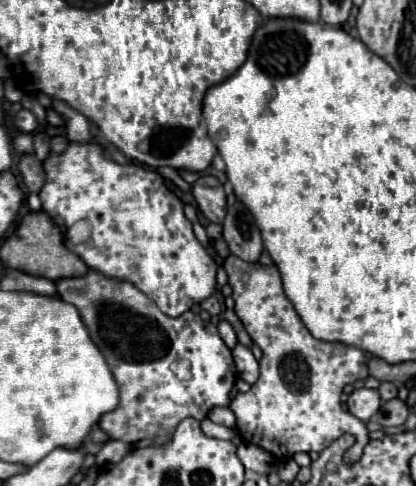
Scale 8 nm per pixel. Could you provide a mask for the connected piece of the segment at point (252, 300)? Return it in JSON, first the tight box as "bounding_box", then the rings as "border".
{"bounding_box":[224,256,370,462],"border":[[[228,256],[224,262],[224,270],[228,272],[228,282],[232,286],[232,298],[236,302],[234,310],[242,320],[250,338],[262,348],[262,354],[264,354],[260,360],[258,382],[252,384],[252,388],[246,394],[242,392],[236,394],[236,398],[230,402],[230,410],[236,416],[236,428],[242,440],[248,444],[260,446],[280,462],[292,458],[298,452],[312,452],[312,450],[322,452],[330,442],[334,442],[346,432],[356,436],[358,444],[366,446],[370,442],[370,436],[364,422],[344,412],[340,402],[340,396],[346,384],[364,380],[368,376],[366,354],[354,346],[346,346],[338,342],[322,342],[312,338],[284,294],[280,272],[276,266],[262,266],[258,262],[250,264],[250,262],[238,260],[236,256]]]}

